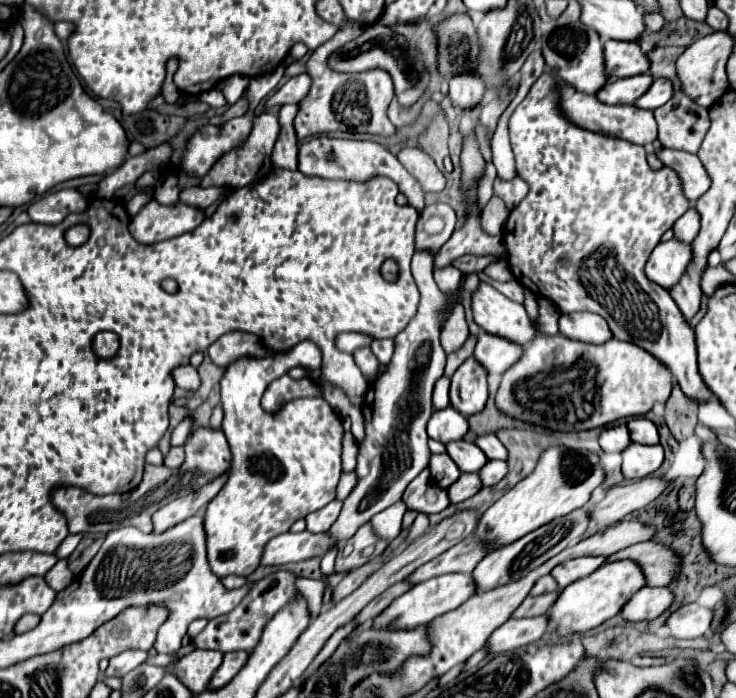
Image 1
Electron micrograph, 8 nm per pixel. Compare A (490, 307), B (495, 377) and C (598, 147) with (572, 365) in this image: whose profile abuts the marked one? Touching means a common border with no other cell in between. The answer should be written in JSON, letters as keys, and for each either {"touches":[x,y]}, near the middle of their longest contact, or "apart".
{"A":{"touches":[531,341]},"B":{"touches":[509,367]},"C":{"touches":[648,353]}}

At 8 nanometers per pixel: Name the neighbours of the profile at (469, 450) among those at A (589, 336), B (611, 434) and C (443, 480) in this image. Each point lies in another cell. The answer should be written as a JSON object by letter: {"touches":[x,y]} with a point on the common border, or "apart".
{"A":"apart","B":"apart","C":{"touches":[453,461]}}

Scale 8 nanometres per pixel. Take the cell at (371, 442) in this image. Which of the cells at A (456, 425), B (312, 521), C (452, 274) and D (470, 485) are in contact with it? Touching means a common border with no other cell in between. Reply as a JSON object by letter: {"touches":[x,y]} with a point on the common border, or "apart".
{"A":{"touches":[427,423]},"B":{"touches":[336,518]},"C":{"touches":[438,286]},"D":"apart"}

